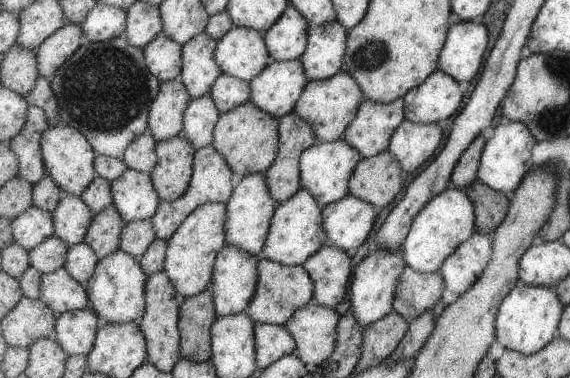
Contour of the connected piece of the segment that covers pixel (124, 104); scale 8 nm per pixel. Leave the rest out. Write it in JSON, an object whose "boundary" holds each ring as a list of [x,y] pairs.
{"boundary":[[[126,33],[101,44],[88,42],[82,48],[50,79],[59,101],[62,123],[82,131],[97,154],[122,159],[127,147],[138,136],[149,132],[150,110],[159,94],[161,81],[147,68],[144,49],[133,46]]]}

